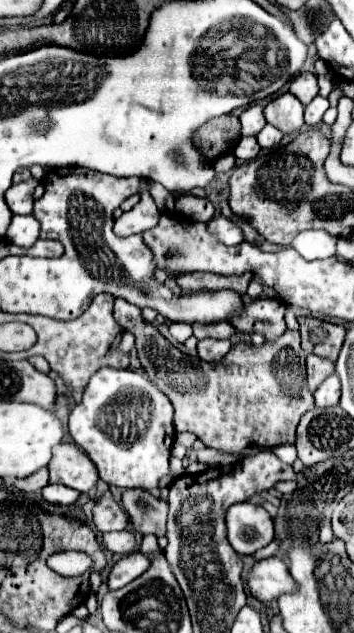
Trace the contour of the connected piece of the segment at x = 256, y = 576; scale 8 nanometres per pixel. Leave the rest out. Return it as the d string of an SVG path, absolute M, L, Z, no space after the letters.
M267 557L253 565L247 583L253 597L265 603L277 601L281 595L287 595L289 591L297 591L297 583L293 583L287 563L279 557Z

